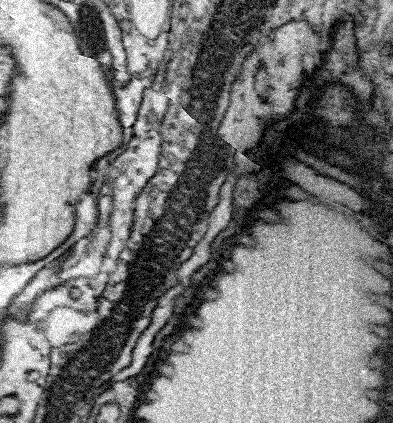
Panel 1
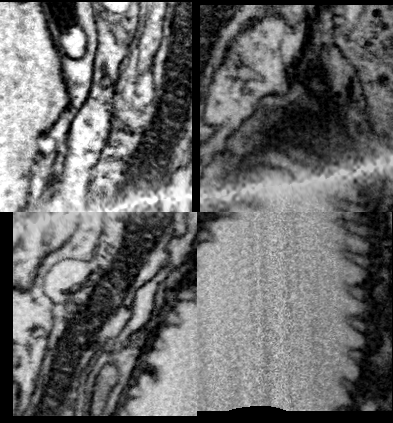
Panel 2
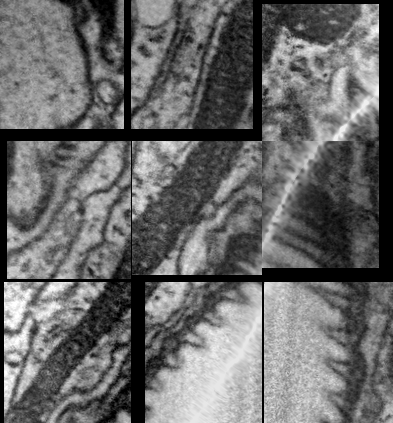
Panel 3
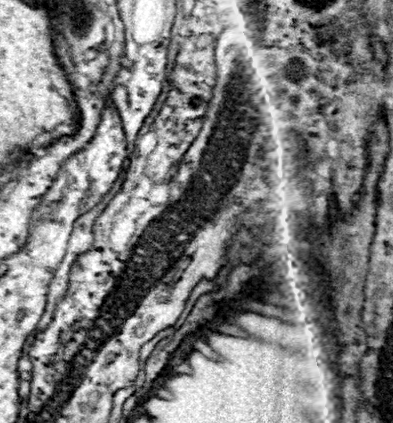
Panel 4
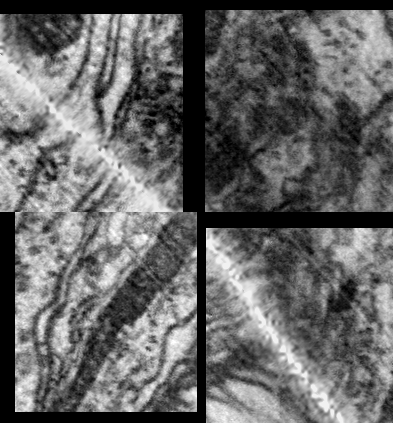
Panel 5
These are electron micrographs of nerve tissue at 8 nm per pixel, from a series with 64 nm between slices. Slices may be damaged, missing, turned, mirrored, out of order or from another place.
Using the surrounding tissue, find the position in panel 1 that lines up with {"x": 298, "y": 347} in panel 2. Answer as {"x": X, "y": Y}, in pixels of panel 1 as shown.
{"x": 307, "y": 408}

